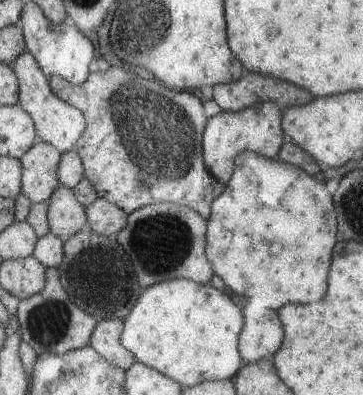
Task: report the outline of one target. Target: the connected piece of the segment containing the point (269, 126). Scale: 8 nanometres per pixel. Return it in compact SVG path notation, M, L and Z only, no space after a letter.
M271 101L251 105L237 112L221 111L206 120L202 136L203 162L214 179L222 185L229 182L233 172L233 159L237 153L250 150L255 154L276 157L285 137L281 128L282 113Z

